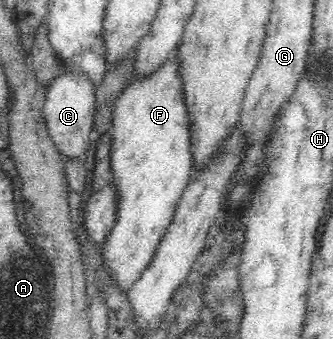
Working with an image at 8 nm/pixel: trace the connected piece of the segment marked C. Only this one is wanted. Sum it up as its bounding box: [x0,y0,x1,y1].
[45,72,96,163]

